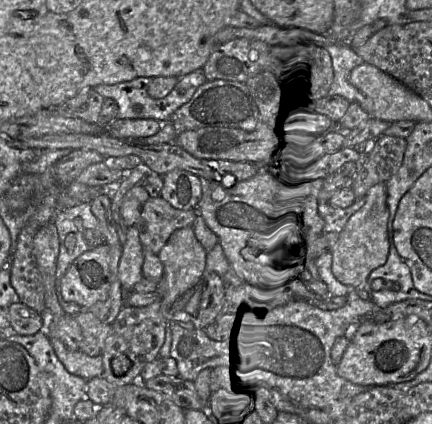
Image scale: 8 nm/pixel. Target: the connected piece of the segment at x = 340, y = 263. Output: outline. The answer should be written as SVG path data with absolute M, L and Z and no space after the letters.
M385 183L375 184L363 197L363 205L349 217L330 251L331 272L338 282L357 289L375 268L385 264L389 253L388 217Z

